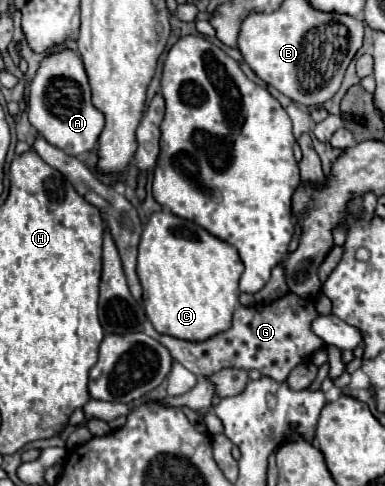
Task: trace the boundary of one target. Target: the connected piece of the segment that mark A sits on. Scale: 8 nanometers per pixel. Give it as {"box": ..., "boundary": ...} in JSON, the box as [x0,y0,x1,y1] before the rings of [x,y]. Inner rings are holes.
{"box":[27,49,105,157],"boundary":[[[69,49],[51,53],[41,63],[35,79],[29,85],[27,113],[31,125],[45,141],[59,147],[67,155],[75,155],[75,157],[95,149],[105,123],[103,113],[95,109],[91,103],[91,89],[87,83],[83,63]]]}

